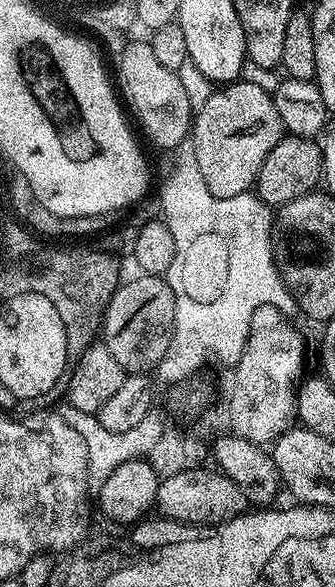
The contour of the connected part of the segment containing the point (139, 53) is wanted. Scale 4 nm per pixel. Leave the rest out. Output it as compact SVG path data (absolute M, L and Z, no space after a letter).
M144 38L137 39L134 43L126 42L117 56L115 87L135 123L137 118L139 131L141 126L142 133L157 147L177 147L184 139L186 142L191 135L195 109L176 71L165 68L155 58L155 49L151 49Z

